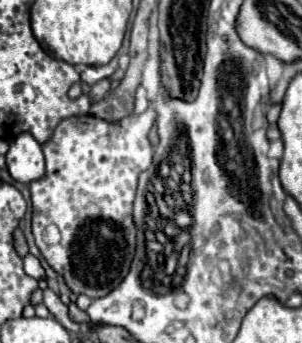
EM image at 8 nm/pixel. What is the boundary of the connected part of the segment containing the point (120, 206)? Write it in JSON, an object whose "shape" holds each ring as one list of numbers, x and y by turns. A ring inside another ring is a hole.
{"shape":[[151,107,141,115,127,115,113,123,95,119,93,115,69,117,63,119,55,127,53,137,41,145,45,155,45,175,29,183,33,203,33,237,41,255,55,269,55,273,63,277,75,295,83,293,91,299,105,297,123,281,131,269,137,245,133,201,139,175,153,163,153,147,149,145,147,133,155,123,155,117,157,115],[49,225,57,225,59,229,61,239,57,245,49,245,43,239,43,233]]}

